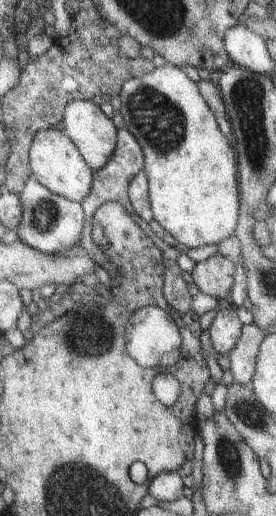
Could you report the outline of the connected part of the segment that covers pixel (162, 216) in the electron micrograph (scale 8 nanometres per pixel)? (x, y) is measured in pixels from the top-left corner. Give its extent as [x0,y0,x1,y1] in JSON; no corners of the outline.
[120,63,240,248]

